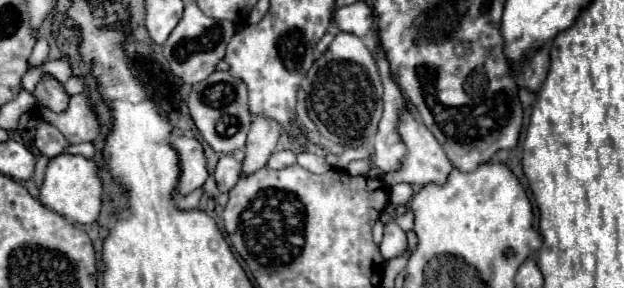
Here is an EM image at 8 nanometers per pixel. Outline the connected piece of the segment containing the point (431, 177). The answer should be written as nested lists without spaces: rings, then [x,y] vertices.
[[[406,111],[406,113],[402,113],[402,117],[400,117],[398,131],[400,131],[400,135],[402,135],[406,147],[408,147],[408,153],[406,153],[406,157],[404,157],[402,167],[400,167],[398,171],[394,171],[394,173],[388,173],[388,175],[384,177],[384,183],[388,183],[388,187],[392,187],[392,185],[396,185],[396,183],[400,183],[400,181],[414,183],[414,185],[422,185],[422,187],[428,185],[428,183],[436,183],[436,185],[446,183],[446,181],[448,181],[448,175],[450,175],[450,171],[452,171],[454,167],[452,167],[450,159],[446,157],[444,149],[440,147],[440,143],[436,141],[436,137],[424,127],[424,123],[422,123],[418,117],[414,117],[412,111]]]

